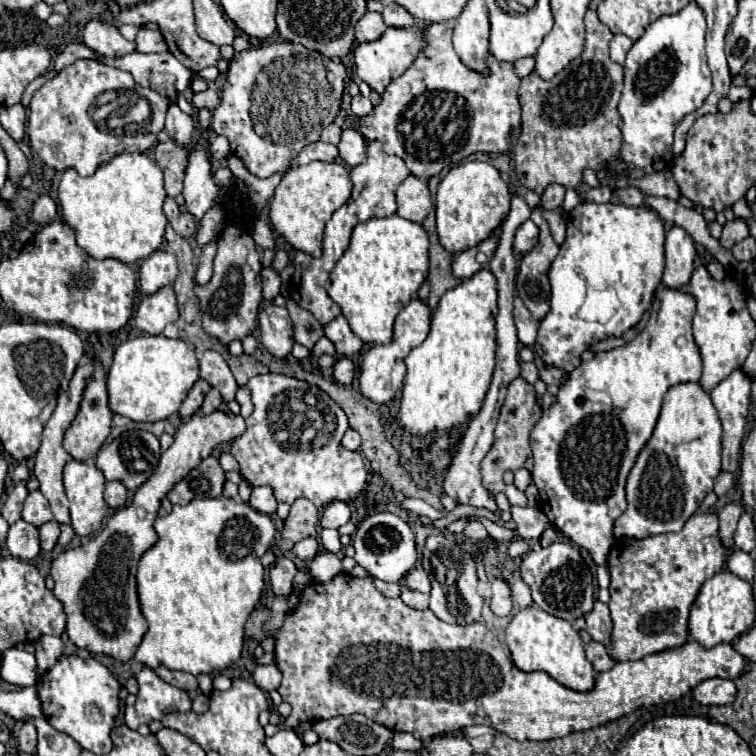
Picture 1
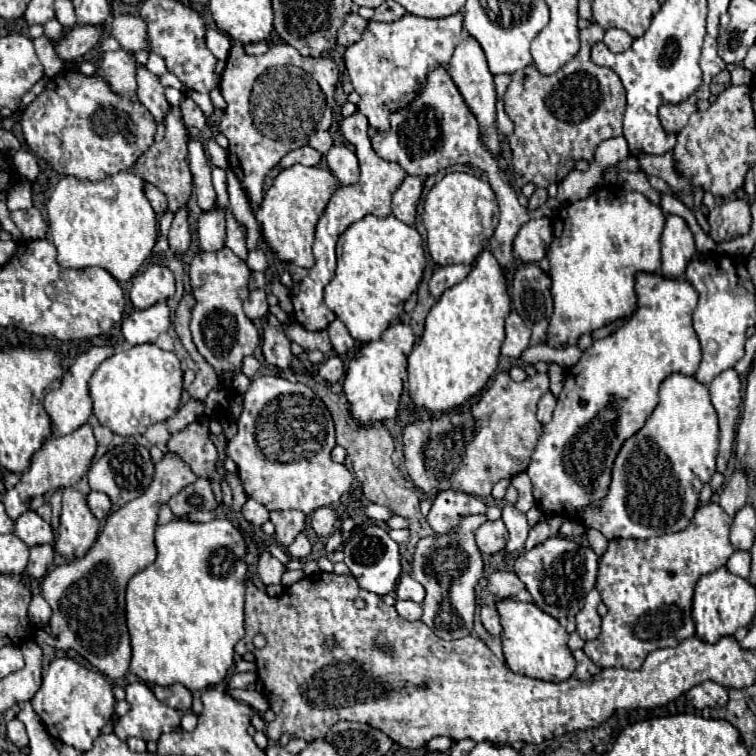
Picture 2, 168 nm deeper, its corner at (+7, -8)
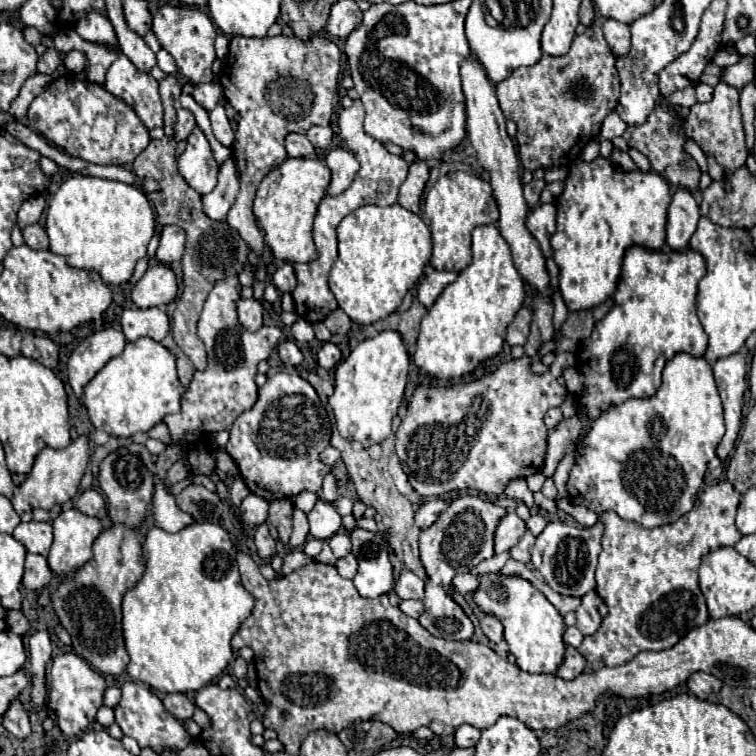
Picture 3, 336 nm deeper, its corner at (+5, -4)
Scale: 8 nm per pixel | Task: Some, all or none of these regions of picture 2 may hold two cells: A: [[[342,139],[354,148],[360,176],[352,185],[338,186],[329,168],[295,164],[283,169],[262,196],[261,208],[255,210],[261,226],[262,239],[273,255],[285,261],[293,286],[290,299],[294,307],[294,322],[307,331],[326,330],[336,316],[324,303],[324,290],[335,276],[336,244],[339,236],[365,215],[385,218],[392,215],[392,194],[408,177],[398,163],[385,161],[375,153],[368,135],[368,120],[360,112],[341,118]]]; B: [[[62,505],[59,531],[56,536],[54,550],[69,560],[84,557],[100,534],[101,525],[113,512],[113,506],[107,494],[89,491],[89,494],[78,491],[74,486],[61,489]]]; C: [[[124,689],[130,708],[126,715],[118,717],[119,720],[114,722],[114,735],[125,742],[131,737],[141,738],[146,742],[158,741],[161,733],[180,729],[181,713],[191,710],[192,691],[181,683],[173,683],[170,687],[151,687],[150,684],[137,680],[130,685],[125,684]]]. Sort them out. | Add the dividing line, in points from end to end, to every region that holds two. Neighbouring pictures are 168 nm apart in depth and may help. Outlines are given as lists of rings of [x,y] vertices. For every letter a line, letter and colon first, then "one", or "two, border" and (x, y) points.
A: two, border (338, 186), (316, 222), (311, 248), (314, 262), (310, 267), (293, 262), (286, 265)
B: two, border (87, 494), (86, 502), (88, 508), (101, 523)
C: two, border (151, 687), (154, 696), (158, 700), (175, 708), (180, 713)

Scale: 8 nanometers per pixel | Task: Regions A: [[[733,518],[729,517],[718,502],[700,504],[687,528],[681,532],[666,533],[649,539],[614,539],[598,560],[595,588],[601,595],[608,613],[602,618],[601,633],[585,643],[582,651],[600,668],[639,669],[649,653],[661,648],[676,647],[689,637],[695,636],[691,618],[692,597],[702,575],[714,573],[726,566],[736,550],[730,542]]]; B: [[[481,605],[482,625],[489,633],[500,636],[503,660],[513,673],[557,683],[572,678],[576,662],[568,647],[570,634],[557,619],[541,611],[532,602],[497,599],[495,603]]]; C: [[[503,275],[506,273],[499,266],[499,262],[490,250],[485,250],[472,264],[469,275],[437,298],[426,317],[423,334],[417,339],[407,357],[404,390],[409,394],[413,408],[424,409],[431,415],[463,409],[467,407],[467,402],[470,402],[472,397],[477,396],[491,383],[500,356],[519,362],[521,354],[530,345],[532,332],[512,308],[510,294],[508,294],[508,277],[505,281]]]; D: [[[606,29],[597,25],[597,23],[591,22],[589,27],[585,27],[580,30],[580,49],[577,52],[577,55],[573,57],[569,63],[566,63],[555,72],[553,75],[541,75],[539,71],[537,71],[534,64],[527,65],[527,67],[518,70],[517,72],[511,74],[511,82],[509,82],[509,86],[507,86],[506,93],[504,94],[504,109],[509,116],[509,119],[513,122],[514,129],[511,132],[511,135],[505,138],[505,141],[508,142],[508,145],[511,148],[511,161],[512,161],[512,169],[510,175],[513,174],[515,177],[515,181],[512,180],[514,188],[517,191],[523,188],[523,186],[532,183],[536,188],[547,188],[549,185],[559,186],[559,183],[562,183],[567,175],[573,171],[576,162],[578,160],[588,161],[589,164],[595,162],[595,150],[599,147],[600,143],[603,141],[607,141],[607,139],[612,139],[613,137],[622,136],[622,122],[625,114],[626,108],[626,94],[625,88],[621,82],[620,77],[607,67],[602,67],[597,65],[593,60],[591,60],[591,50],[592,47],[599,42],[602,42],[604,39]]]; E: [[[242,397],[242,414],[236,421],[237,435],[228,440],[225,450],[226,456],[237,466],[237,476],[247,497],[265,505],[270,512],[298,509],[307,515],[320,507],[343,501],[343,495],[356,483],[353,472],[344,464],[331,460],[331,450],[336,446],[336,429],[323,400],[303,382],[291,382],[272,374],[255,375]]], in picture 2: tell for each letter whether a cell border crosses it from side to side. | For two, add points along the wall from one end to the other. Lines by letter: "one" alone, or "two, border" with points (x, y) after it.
A: one
B: two, border (495, 603), (501, 626), (500, 635)
C: two, border (513, 309), (504, 319), (504, 338), (499, 349), (500, 355)
D: one
E: one

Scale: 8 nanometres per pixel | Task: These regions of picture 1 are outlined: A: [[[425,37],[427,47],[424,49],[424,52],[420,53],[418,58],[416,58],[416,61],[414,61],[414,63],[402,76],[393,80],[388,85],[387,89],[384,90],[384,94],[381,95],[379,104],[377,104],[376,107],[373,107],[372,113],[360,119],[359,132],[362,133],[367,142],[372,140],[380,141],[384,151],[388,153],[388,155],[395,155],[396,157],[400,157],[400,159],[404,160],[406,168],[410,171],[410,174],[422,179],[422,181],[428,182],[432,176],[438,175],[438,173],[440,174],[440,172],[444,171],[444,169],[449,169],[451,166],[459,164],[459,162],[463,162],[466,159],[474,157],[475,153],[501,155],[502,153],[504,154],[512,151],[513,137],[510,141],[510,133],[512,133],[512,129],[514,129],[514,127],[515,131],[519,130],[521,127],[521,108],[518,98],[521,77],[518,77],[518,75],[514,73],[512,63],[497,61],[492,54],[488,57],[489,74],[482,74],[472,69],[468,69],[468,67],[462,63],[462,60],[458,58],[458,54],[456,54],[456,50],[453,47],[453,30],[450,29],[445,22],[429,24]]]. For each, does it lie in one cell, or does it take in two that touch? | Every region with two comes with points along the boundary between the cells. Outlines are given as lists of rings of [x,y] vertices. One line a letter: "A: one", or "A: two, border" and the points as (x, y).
A: one

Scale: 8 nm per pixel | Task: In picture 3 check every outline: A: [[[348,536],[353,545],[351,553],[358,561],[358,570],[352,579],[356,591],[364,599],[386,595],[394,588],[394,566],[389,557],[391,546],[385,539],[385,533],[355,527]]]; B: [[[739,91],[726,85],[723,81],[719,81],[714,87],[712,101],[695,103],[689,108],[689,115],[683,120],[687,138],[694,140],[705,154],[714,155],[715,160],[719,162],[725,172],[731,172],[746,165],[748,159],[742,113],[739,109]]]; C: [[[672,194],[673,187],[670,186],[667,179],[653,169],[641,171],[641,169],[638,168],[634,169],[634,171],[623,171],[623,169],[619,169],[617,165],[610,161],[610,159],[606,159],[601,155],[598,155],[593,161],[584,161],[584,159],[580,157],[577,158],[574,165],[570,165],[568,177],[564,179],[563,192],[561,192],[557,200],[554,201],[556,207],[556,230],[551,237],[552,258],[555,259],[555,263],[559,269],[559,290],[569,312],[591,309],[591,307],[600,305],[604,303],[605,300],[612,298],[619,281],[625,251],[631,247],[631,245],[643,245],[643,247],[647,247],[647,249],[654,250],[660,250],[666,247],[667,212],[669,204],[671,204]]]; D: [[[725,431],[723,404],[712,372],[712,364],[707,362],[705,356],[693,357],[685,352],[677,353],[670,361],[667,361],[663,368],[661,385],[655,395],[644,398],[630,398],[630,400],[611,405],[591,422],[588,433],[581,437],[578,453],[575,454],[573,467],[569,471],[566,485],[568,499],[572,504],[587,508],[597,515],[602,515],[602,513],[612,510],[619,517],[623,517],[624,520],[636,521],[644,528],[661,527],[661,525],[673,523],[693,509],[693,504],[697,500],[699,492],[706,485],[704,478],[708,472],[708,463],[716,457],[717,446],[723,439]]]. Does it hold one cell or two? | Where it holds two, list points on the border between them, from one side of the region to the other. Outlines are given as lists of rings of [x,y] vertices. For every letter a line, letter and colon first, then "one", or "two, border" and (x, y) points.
A: one
B: one
C: one
D: one

